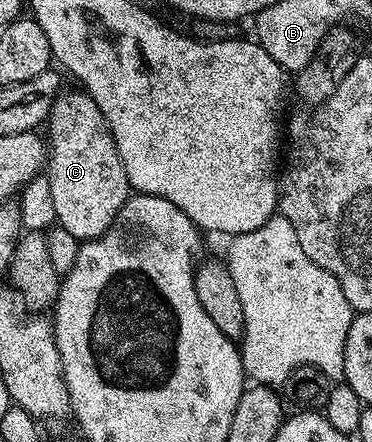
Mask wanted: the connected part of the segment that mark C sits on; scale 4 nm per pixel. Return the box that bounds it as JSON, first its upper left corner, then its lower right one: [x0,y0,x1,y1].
[47,88,131,242]

